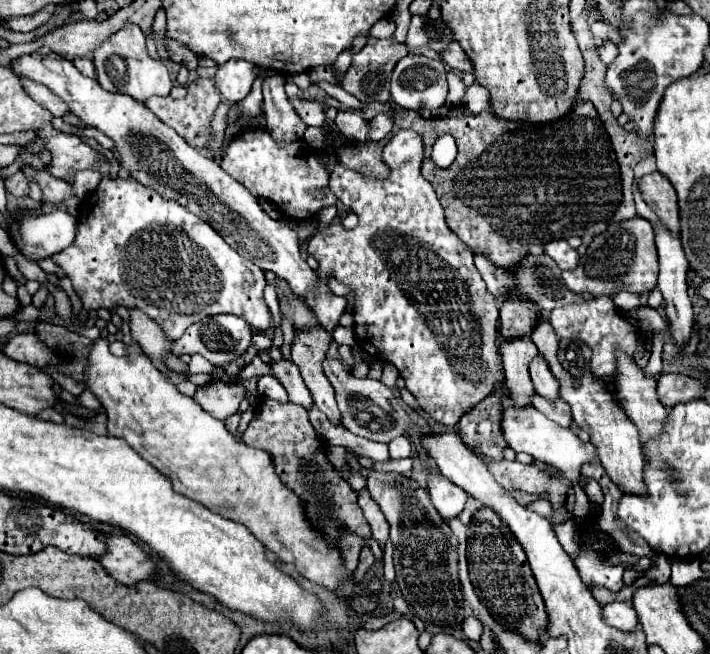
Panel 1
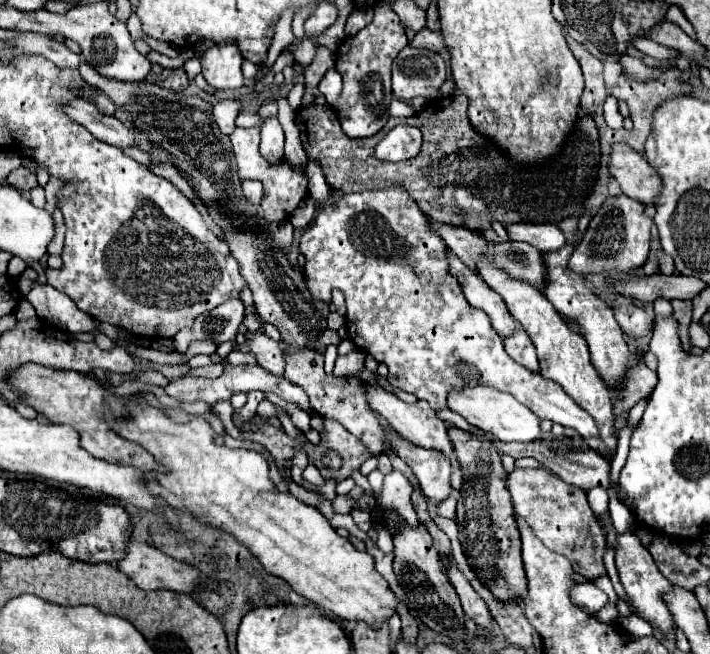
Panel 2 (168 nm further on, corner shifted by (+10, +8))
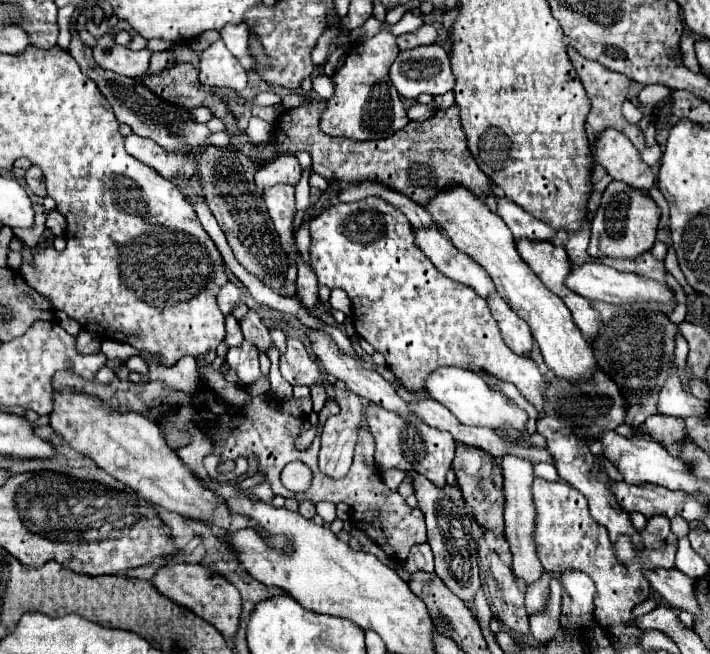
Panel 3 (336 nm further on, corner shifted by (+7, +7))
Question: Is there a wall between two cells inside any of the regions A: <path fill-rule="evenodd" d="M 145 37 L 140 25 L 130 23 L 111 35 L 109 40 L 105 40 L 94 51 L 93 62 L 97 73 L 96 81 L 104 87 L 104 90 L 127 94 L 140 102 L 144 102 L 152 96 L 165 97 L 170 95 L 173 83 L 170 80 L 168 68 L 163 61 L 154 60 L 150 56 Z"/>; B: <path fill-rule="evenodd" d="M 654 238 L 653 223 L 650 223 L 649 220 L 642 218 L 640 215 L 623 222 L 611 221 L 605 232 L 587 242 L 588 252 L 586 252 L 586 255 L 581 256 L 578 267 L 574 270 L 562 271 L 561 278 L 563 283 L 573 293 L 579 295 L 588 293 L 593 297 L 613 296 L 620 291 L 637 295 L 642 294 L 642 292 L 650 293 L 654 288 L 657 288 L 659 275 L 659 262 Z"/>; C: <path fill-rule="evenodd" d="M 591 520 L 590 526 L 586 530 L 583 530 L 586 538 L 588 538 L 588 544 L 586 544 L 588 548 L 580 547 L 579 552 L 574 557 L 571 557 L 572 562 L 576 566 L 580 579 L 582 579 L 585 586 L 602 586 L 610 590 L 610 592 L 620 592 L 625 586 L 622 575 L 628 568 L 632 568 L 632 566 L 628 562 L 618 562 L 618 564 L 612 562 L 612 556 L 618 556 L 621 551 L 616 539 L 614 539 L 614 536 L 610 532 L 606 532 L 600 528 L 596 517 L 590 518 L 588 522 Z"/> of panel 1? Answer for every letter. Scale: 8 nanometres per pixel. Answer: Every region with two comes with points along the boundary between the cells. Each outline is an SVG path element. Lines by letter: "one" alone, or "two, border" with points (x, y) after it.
A: one
B: one
C: one

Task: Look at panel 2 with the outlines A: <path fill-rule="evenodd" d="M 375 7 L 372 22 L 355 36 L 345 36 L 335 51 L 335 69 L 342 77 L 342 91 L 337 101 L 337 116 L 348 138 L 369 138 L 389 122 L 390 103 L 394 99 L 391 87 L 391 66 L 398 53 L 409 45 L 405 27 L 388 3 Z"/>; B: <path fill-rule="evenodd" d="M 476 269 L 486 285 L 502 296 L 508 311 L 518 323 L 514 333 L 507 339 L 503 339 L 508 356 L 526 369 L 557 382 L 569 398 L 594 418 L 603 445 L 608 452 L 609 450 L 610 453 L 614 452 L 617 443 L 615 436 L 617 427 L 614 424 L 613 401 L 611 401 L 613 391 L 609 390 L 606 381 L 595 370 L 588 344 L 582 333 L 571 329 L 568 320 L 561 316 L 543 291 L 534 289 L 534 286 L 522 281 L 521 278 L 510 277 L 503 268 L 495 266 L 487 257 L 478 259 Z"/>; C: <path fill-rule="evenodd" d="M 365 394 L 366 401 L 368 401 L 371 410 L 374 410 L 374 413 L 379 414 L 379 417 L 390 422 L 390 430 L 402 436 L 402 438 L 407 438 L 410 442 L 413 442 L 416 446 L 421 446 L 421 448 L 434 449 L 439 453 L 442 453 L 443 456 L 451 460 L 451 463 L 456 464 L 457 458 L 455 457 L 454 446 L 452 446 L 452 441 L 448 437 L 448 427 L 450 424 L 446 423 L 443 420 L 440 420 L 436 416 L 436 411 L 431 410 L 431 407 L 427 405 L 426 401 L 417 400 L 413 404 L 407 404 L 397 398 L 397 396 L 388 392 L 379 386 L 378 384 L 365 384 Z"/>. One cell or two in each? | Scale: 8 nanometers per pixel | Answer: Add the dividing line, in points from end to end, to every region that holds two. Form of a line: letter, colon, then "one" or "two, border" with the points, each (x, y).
A: one
B: two, border (518, 326), (527, 333), (536, 350), (539, 372)
C: one

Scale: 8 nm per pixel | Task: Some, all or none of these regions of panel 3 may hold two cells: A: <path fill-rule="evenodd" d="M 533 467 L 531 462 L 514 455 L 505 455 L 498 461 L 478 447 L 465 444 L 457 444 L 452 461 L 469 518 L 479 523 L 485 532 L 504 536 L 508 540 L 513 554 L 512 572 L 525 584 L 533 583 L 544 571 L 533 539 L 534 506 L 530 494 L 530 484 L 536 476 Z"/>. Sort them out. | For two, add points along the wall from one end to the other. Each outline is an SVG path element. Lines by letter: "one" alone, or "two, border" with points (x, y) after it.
A: two, border (499, 461), (505, 498), (503, 507), (504, 536)

